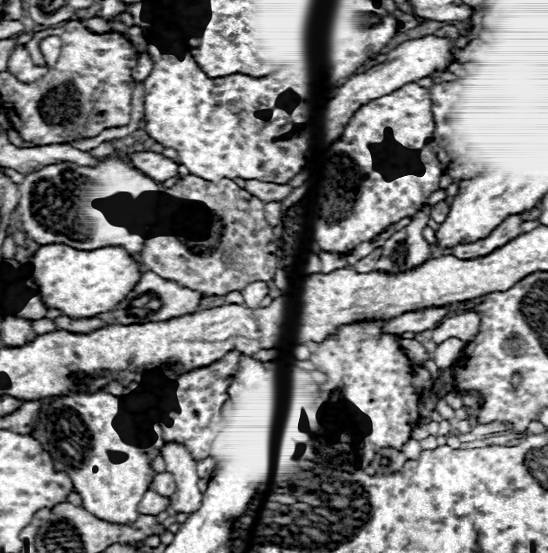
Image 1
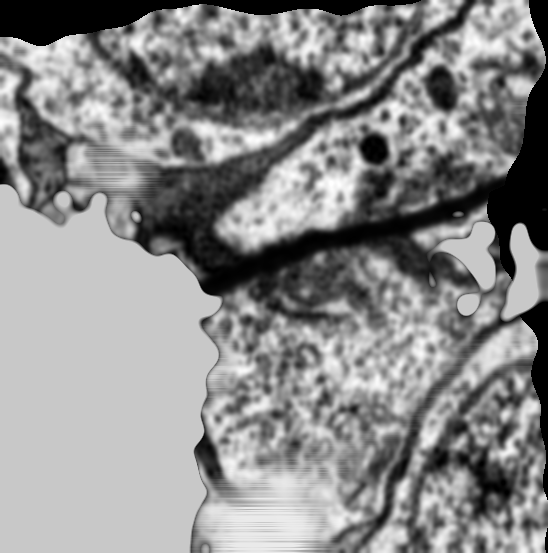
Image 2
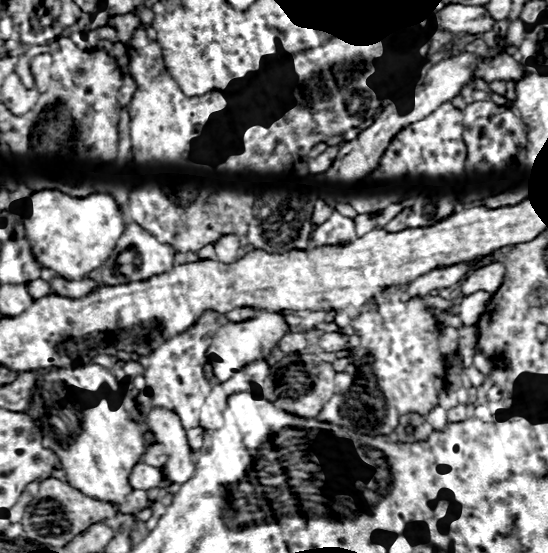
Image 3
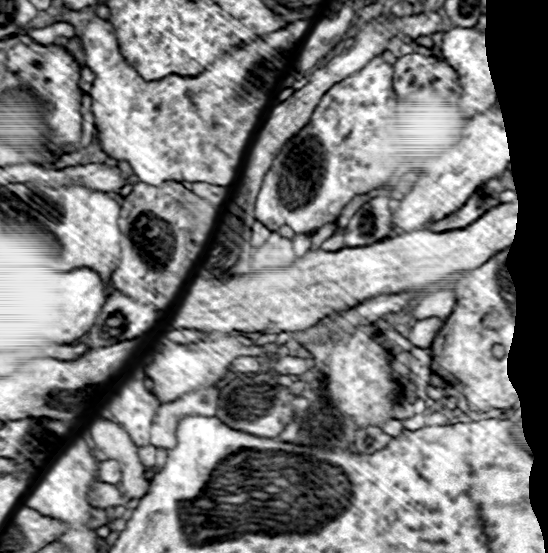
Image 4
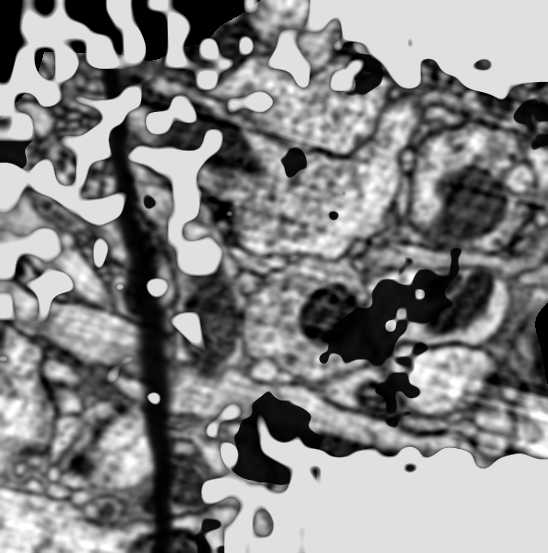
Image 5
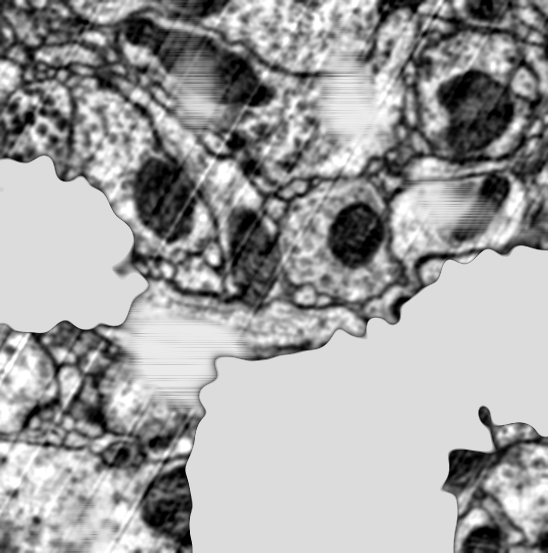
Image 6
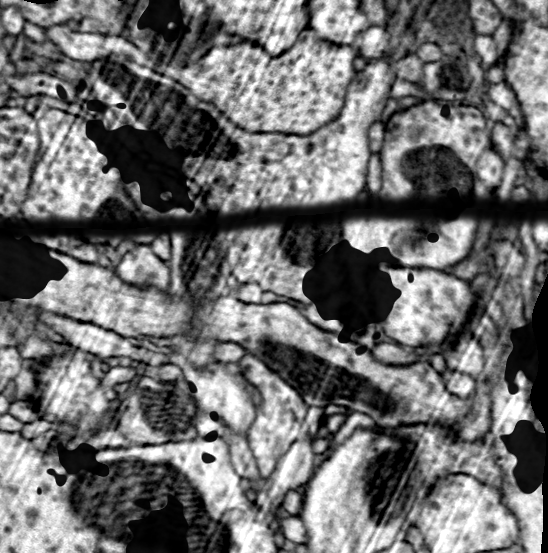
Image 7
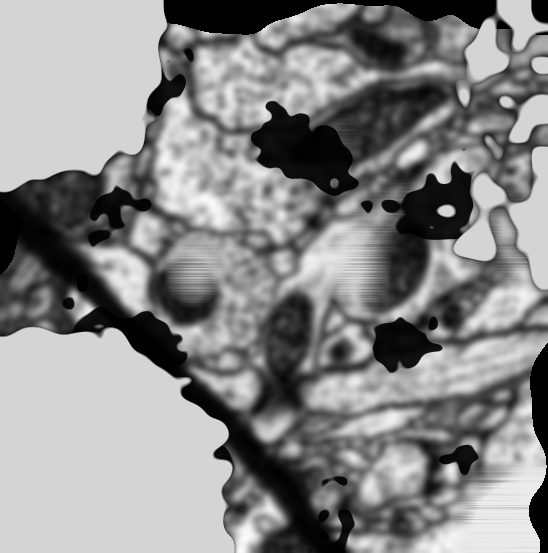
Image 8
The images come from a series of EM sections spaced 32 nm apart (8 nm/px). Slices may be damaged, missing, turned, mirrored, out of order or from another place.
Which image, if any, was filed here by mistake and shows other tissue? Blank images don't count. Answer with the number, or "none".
2

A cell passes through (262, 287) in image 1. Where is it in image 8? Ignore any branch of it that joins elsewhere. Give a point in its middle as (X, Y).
(229, 363)

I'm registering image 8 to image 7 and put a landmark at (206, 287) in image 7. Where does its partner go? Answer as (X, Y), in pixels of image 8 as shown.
(277, 358)

